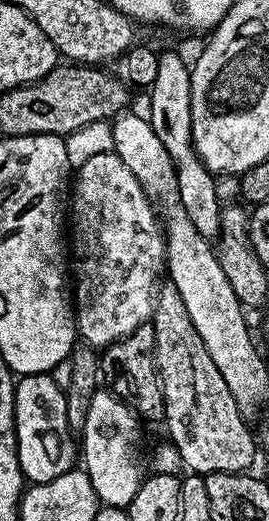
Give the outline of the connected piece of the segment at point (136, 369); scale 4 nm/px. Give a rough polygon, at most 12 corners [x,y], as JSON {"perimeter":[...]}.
{"perimeter":[[151,321],[103,347],[107,389],[145,423],[164,422]]}

